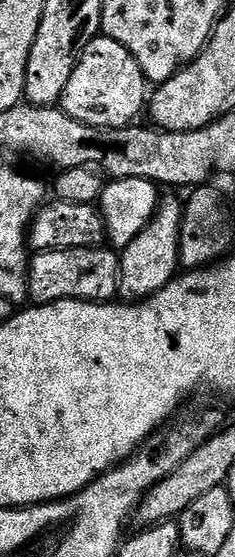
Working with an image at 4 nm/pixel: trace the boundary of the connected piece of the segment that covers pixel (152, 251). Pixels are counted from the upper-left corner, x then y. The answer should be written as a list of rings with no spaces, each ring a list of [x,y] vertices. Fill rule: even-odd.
[[[162,197],[157,204],[157,210],[153,219],[143,227],[139,236],[127,244],[127,248],[120,251],[121,271],[117,277],[117,298],[122,303],[132,304],[149,298],[155,292],[161,290],[167,283],[177,277],[181,261],[179,260],[179,228],[181,227],[181,211],[183,209],[182,199]]]

